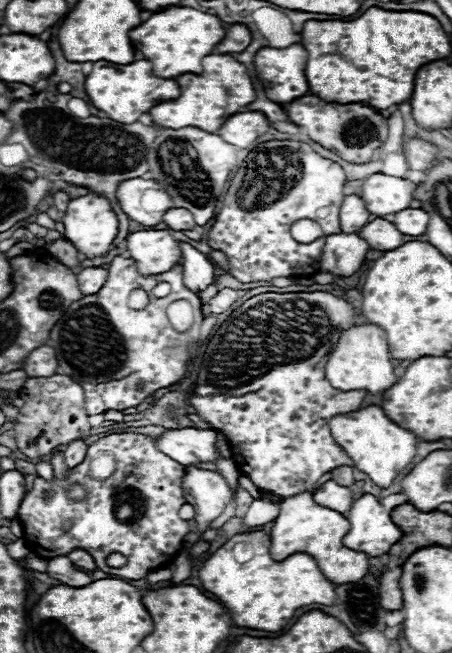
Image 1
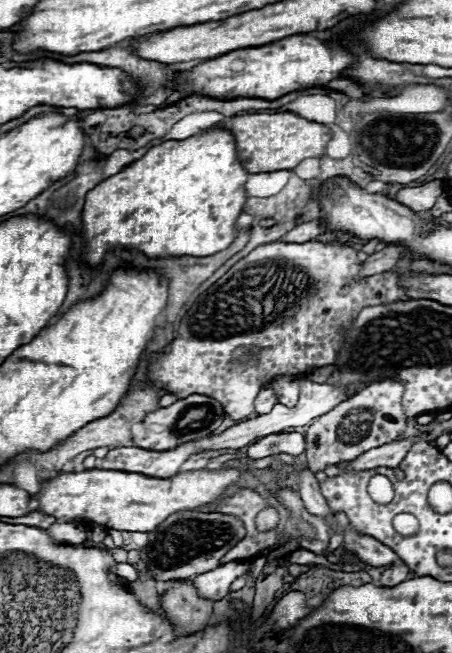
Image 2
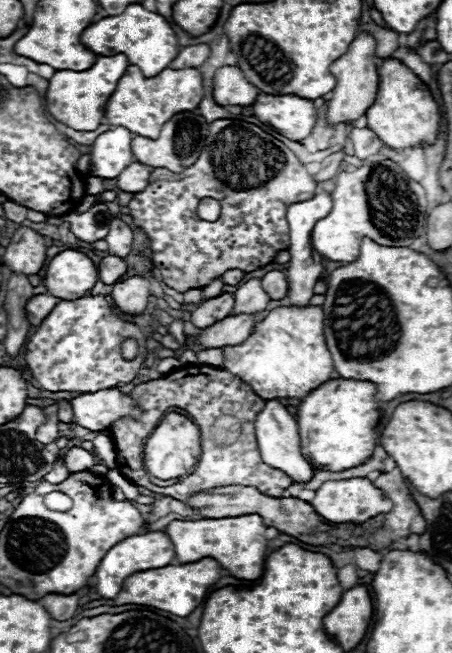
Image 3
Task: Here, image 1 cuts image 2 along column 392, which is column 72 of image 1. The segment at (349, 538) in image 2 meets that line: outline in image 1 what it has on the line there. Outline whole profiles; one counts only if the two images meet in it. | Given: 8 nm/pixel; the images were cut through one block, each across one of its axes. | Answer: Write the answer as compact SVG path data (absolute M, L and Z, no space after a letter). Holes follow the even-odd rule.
M74 550L74 552L68 554L68 558L70 558L78 568L82 568L82 570L86 570L86 572L94 572L94 570L98 568L96 562L94 562L94 558L92 558L86 550Z

